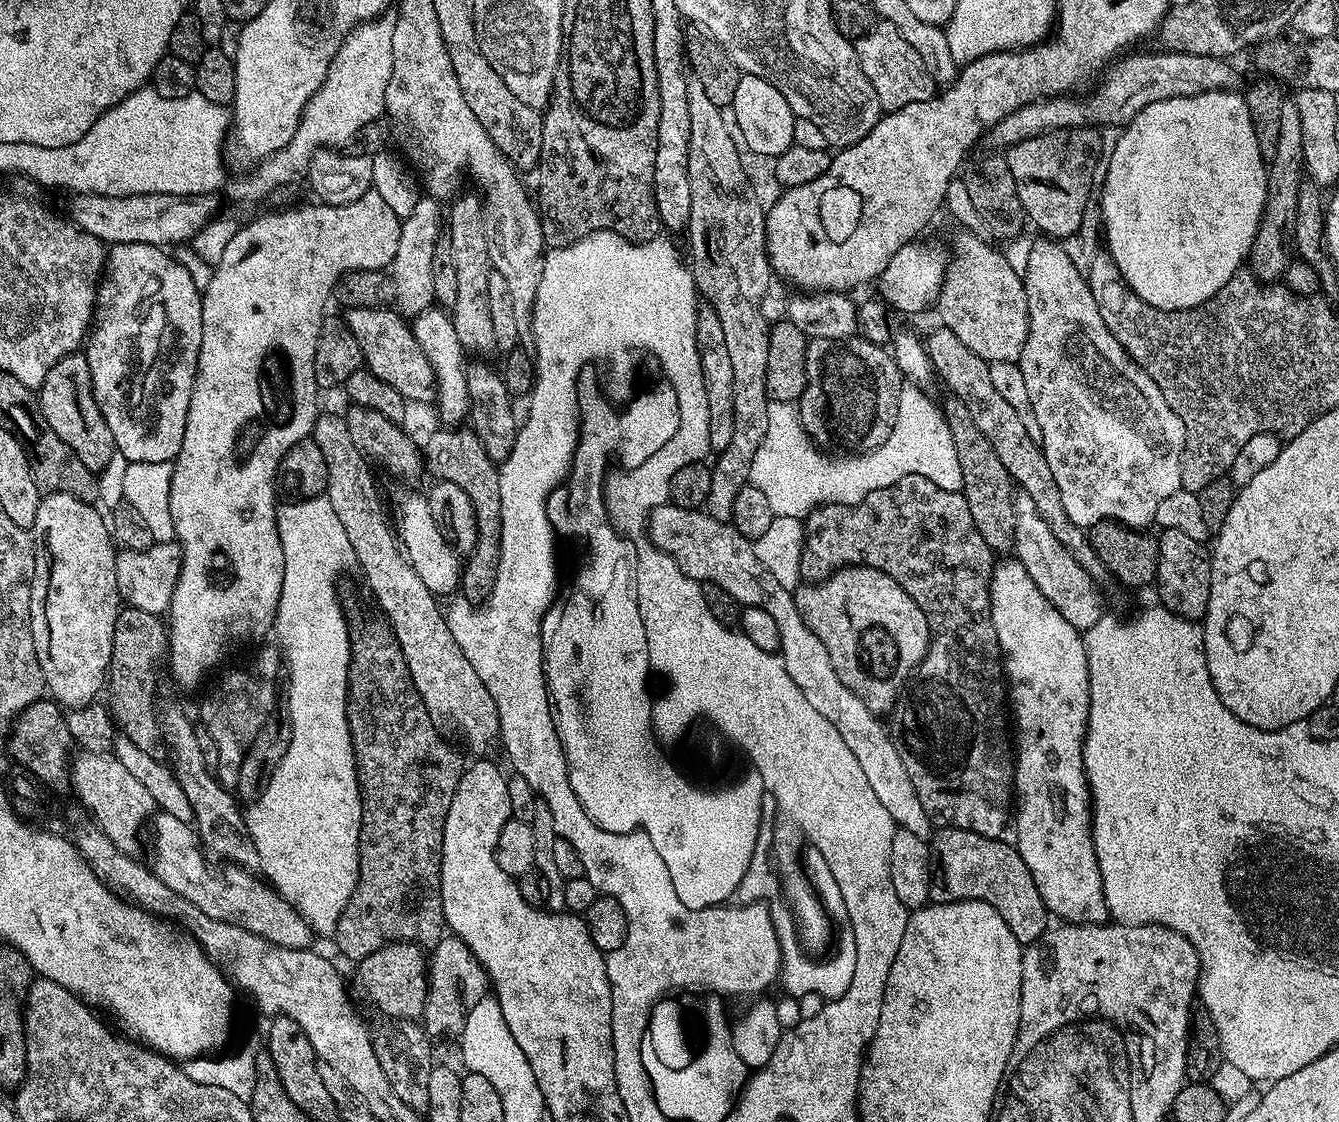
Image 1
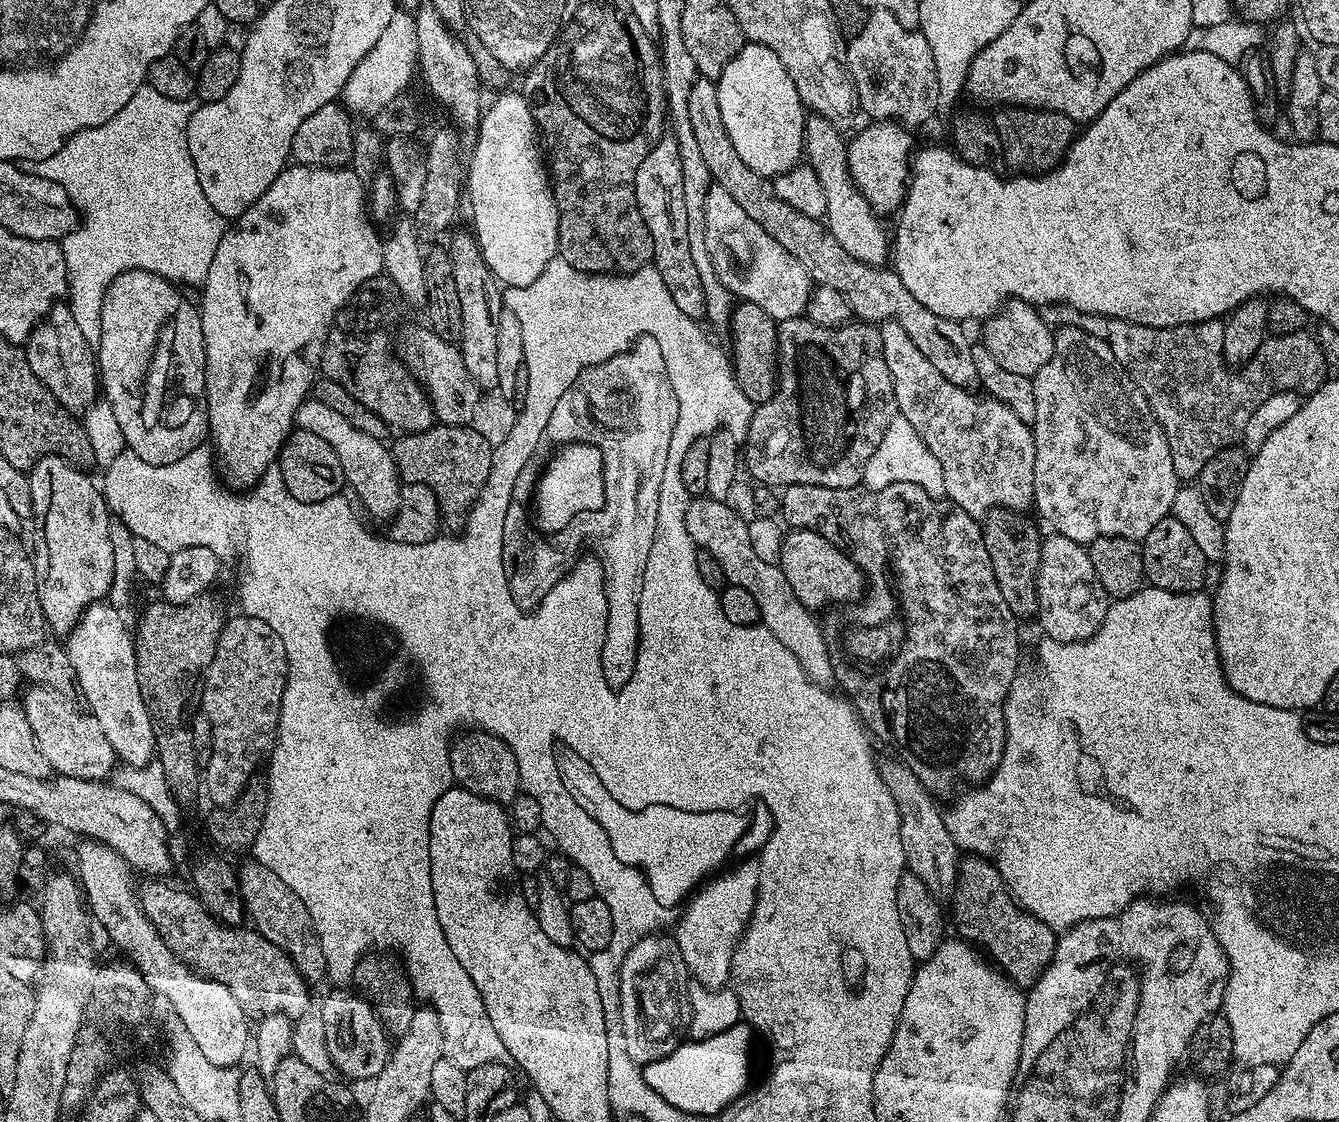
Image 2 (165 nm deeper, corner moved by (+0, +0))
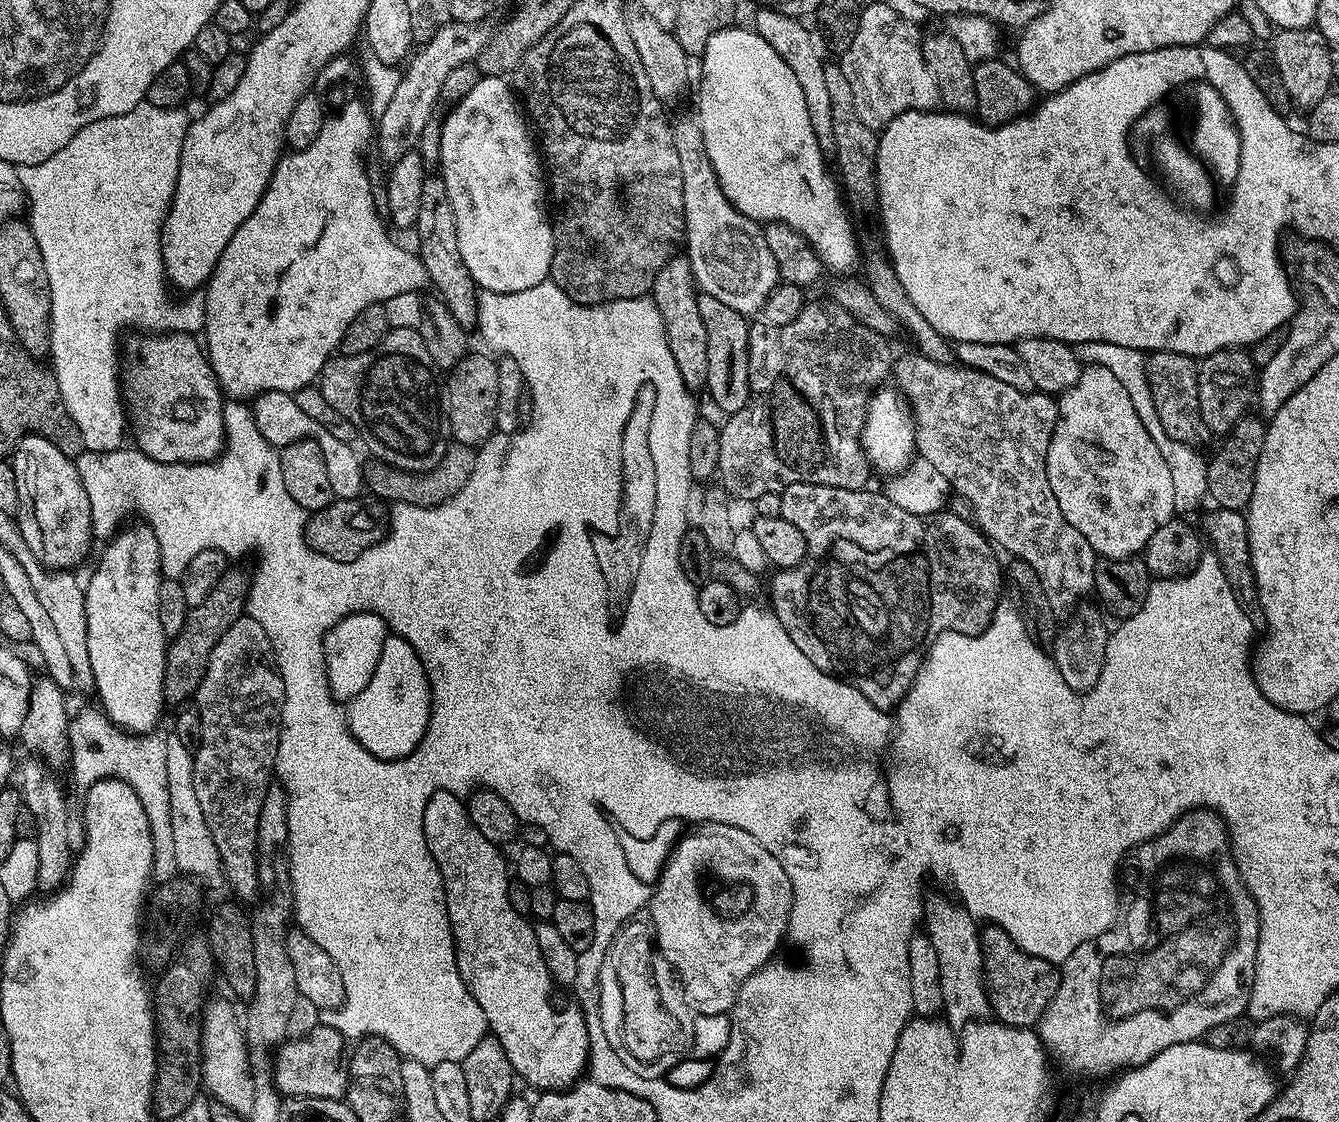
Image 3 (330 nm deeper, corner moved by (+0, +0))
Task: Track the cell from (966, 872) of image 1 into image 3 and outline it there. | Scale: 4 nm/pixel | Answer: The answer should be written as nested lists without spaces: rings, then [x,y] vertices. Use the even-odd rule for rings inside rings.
[[[988,926],[985,929],[980,932],[980,949],[984,959],[984,986],[991,1015],[999,1023],[1009,1024],[1012,1028],[1039,1025],[1046,1006],[1060,985],[1057,969],[1042,958],[1026,954],[1000,928]]]

